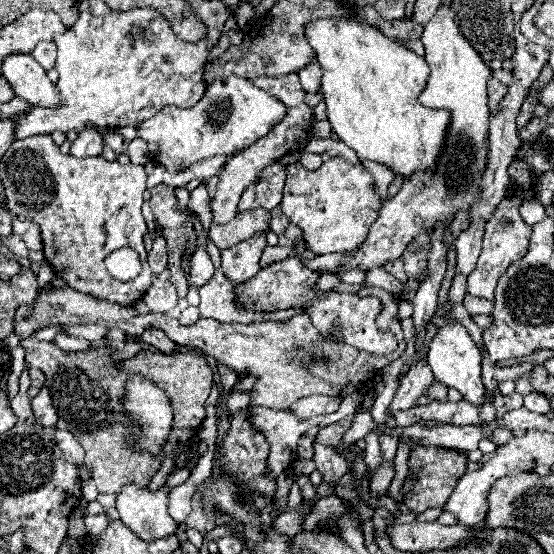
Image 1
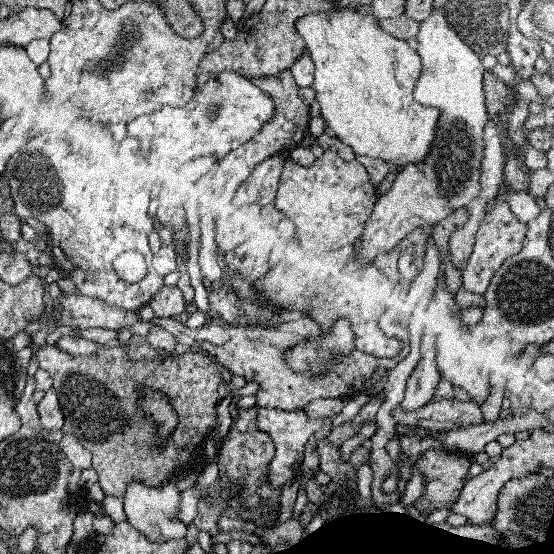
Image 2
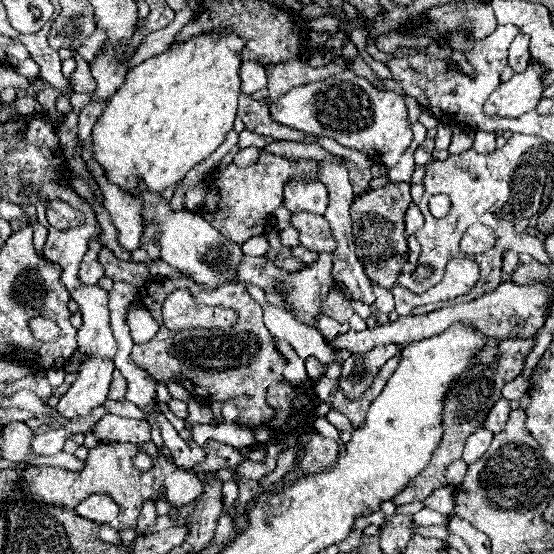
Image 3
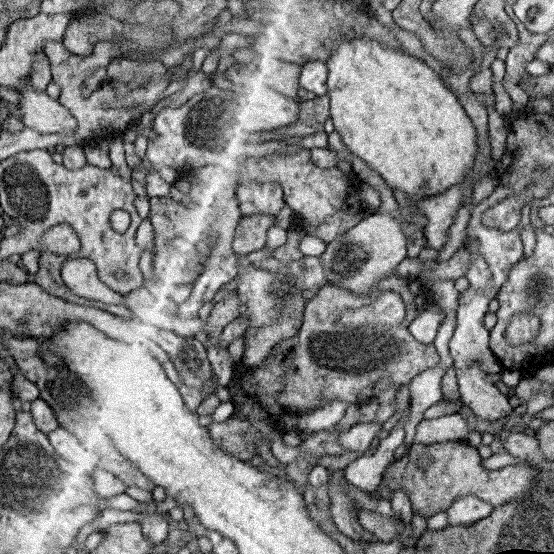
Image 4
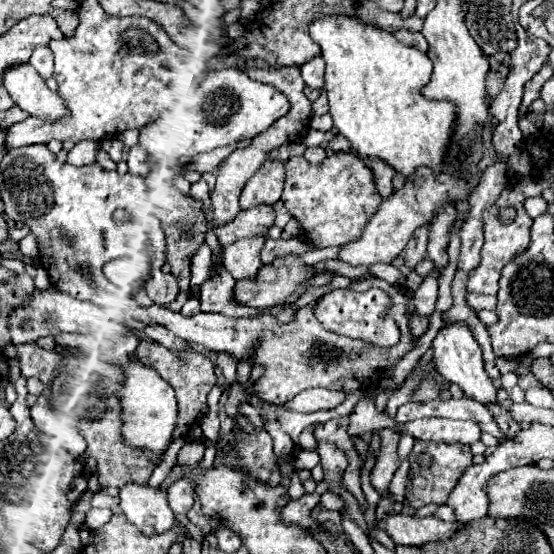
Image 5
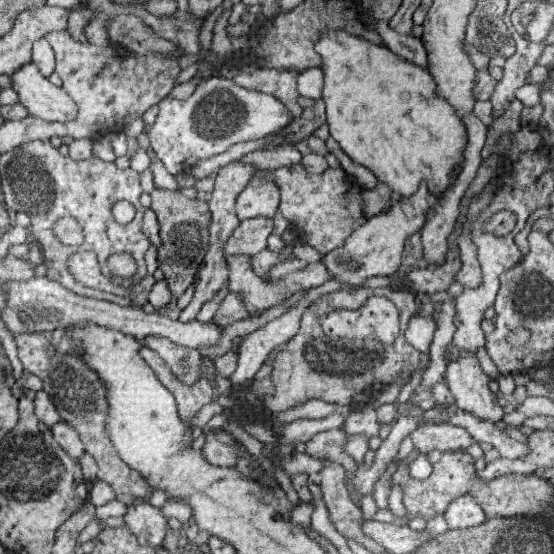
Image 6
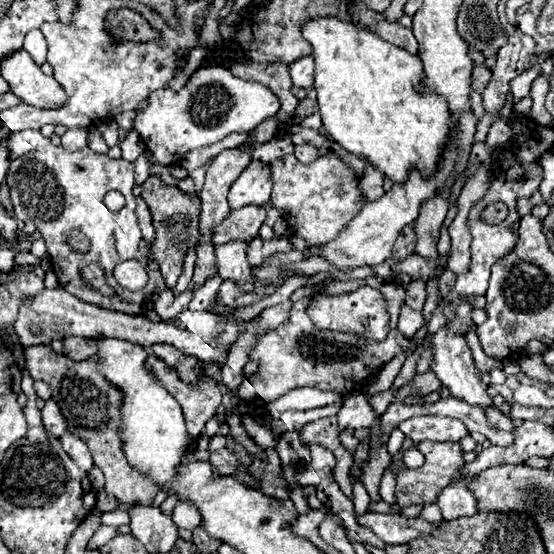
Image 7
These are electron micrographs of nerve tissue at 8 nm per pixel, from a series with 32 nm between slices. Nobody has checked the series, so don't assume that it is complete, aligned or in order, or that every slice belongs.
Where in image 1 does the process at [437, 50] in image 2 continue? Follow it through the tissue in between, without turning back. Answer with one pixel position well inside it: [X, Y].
[459, 83]

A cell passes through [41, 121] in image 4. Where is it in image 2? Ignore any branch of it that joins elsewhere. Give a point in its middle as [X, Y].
[13, 64]

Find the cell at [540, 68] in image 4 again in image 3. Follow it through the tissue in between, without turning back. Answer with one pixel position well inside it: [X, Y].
[27, 67]

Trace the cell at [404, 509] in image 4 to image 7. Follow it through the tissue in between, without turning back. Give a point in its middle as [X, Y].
[388, 485]

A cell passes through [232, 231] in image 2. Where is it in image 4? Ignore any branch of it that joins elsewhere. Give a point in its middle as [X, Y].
[250, 236]

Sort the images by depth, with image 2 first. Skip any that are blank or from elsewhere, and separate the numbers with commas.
2, 1, 5, 7, 6, 3, 4

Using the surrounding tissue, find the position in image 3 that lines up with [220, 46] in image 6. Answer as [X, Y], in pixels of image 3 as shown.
[342, 38]

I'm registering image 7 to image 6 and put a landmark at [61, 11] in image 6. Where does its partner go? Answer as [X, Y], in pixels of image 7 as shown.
[53, 2]

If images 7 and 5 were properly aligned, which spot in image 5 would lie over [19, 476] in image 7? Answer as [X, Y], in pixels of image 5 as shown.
[9, 474]

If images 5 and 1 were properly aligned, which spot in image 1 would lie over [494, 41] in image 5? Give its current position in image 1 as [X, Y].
[492, 48]

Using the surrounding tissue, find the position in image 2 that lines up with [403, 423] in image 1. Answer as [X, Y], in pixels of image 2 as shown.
[410, 426]

